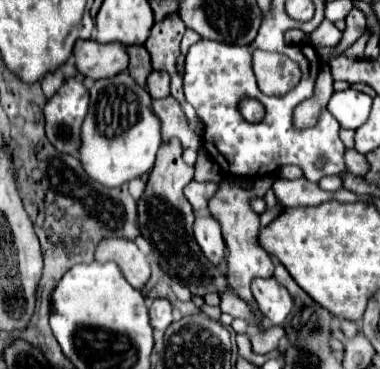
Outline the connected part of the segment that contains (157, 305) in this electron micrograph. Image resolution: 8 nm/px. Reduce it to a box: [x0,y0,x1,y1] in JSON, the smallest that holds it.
[150,299,172,331]

